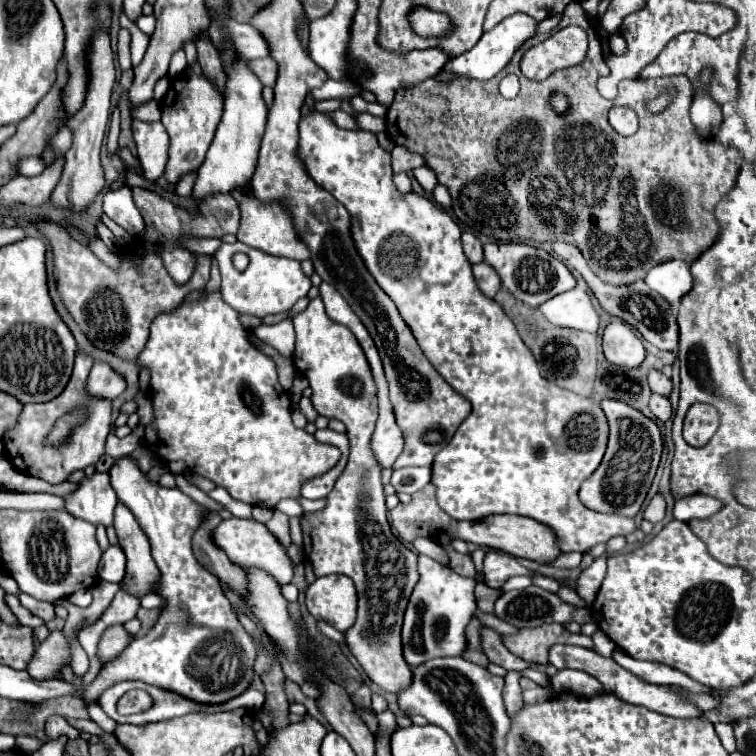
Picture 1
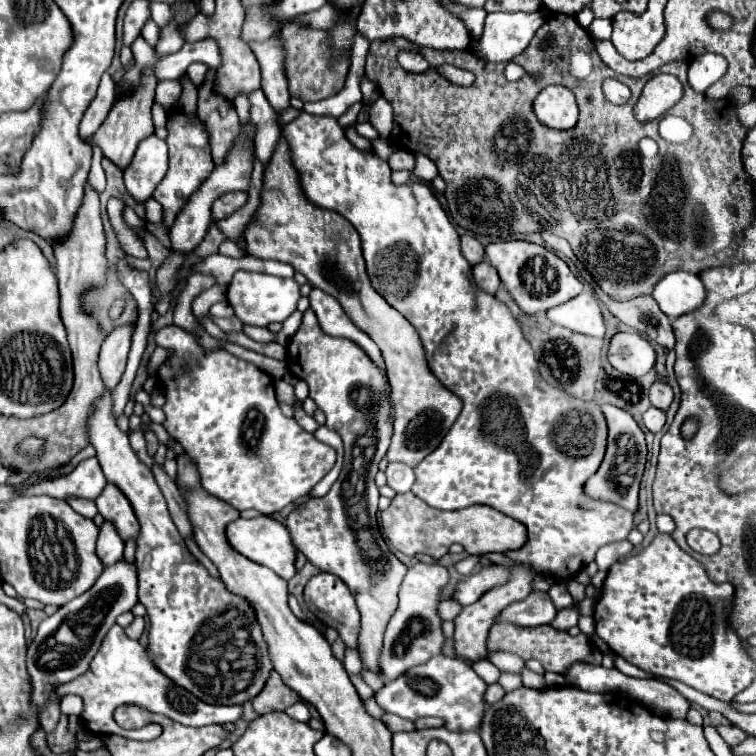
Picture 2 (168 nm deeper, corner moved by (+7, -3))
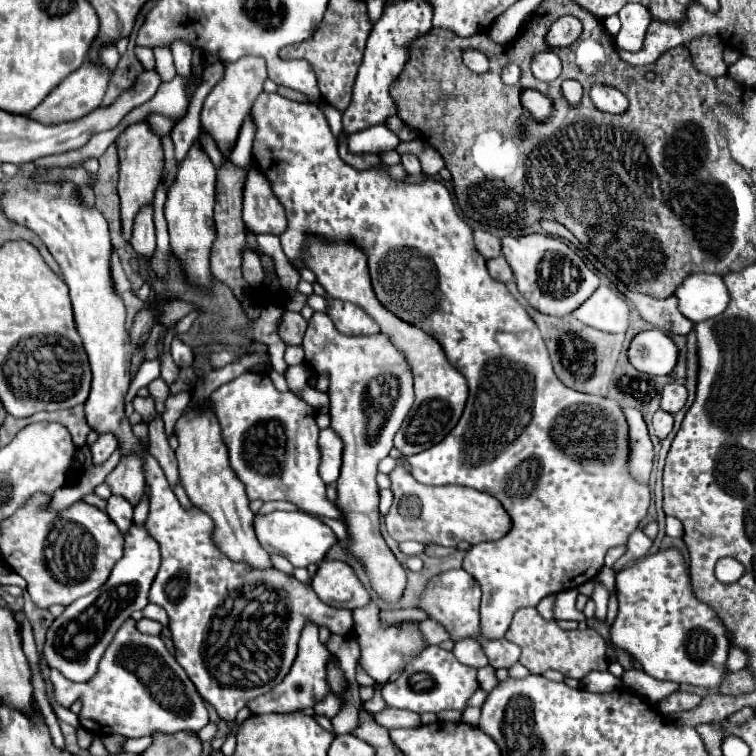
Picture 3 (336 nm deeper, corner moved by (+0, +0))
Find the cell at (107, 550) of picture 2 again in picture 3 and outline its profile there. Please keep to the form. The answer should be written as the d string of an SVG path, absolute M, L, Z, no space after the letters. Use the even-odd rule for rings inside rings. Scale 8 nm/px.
M110 495L106 513L110 515L110 519L118 525L118 529L122 533L126 533L128 527L132 525L132 511L134 511L134 505L128 499L124 499L120 495Z

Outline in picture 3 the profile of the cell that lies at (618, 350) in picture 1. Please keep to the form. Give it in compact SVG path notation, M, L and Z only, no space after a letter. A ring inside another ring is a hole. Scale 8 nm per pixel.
M650 329L632 339L628 359L642 373L670 375L678 363L678 347L674 339L660 329Z

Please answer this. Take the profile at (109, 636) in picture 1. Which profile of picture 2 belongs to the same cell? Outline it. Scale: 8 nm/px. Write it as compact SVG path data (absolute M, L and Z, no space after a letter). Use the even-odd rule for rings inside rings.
M117 624L111 626L111 630L107 632L97 656L89 664L89 670L79 678L75 678L67 684L61 684L55 690L55 694L57 696L79 694L83 698L85 710L81 714L81 720L89 732L99 734L99 736L119 734L119 736L125 736L131 740L151 740L151 738L159 736L159 726L143 726L139 730L119 728L113 720L113 710L119 704L139 704L151 712L165 714L171 720L185 724L185 726L229 724L229 722L237 722L243 716L243 706L211 706L211 704L205 704L205 702L197 700L191 692L185 692L185 688L179 688L169 678L161 676L161 672L157 672L153 662L145 656L145 648L137 640L127 638L123 628Z

